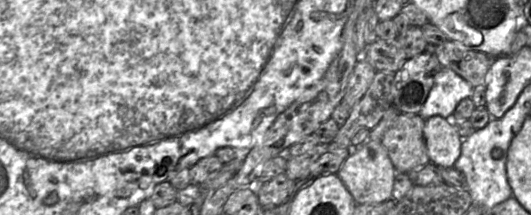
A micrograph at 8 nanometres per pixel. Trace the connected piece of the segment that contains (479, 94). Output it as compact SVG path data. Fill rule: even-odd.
M453 40L435 46L435 55L442 68L453 70L471 84L474 88L471 99L476 108L486 107L485 85L494 59Z

